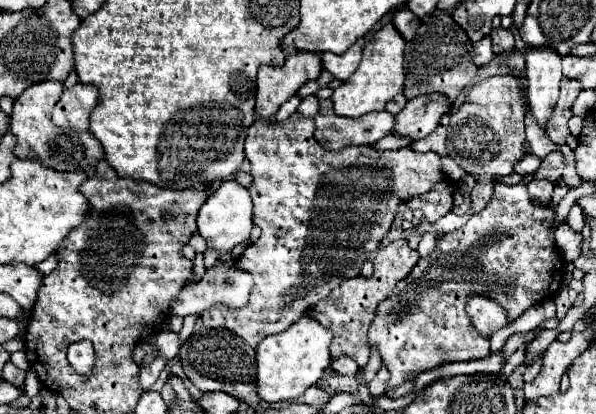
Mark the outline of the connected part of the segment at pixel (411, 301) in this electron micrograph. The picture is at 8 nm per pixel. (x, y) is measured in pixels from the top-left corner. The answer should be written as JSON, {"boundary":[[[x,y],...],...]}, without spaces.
{"boundary":[[[497,180],[493,198],[481,212],[473,214],[463,228],[445,232],[437,238],[435,250],[415,264],[409,278],[401,280],[391,296],[379,302],[375,310],[375,318],[369,326],[369,346],[381,354],[383,366],[389,370],[387,392],[401,386],[405,380],[419,376],[425,370],[439,368],[447,362],[477,360],[489,354],[489,340],[479,336],[479,332],[473,328],[465,312],[465,298],[469,296],[469,292],[487,292],[487,296],[493,296],[509,312],[509,320],[515,320],[533,304],[553,298],[557,294],[563,282],[565,260],[555,248],[553,232],[547,230],[549,226],[551,220],[545,220],[545,216],[535,216],[535,206],[531,204],[525,206],[525,210],[521,212],[521,224],[519,224],[517,184],[511,186]]]}

